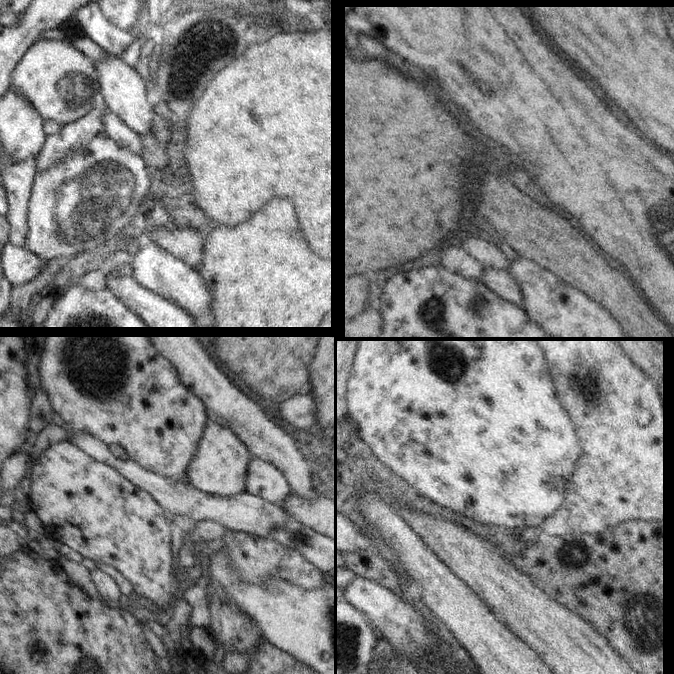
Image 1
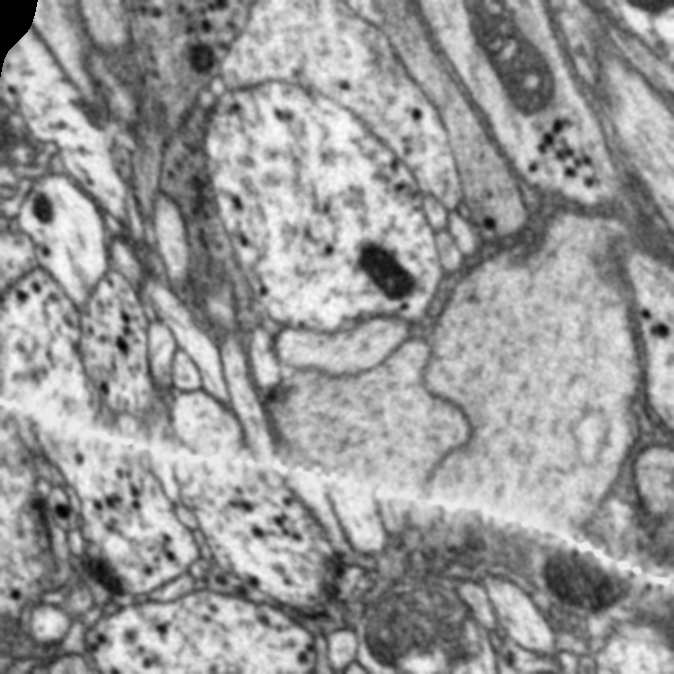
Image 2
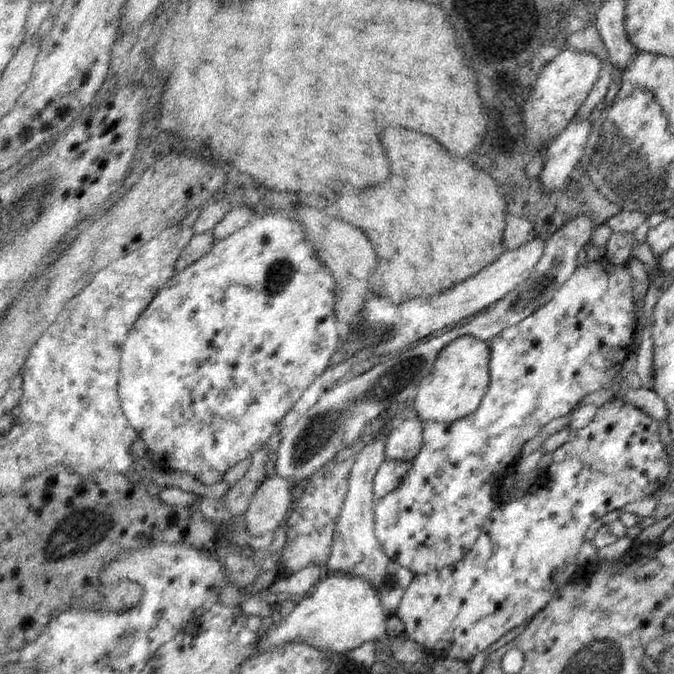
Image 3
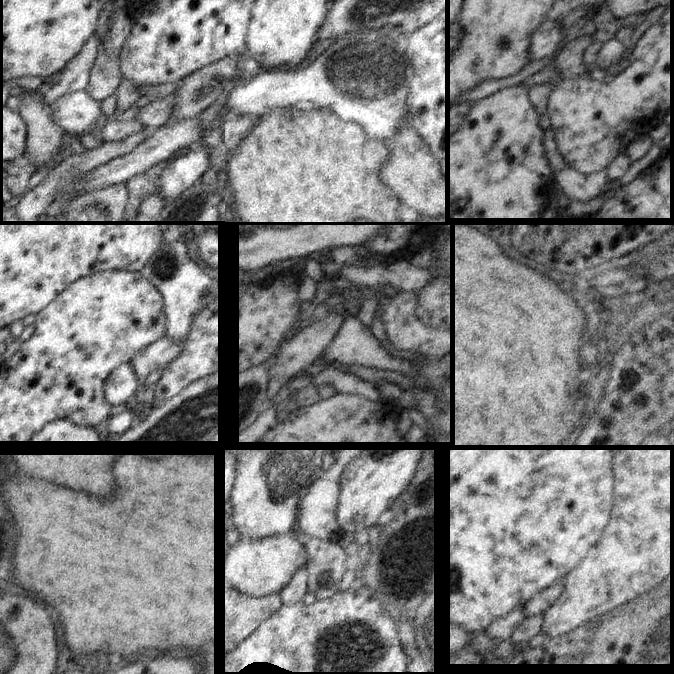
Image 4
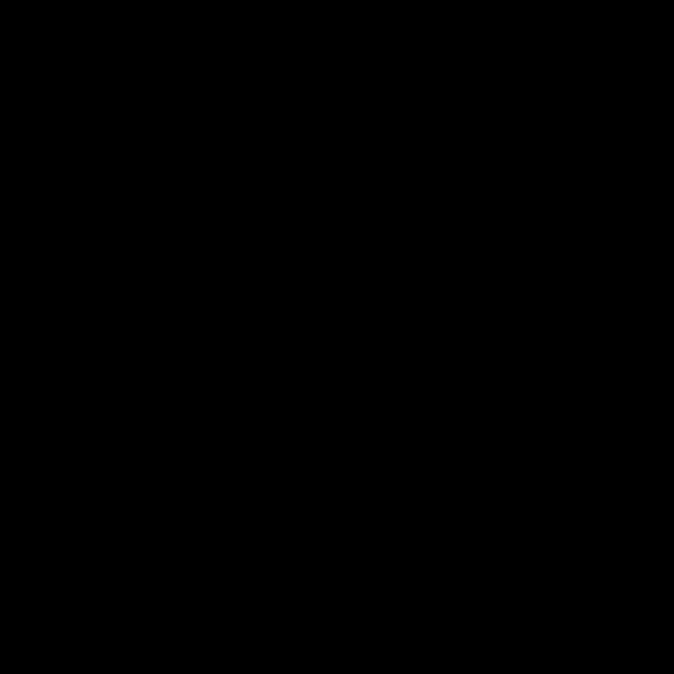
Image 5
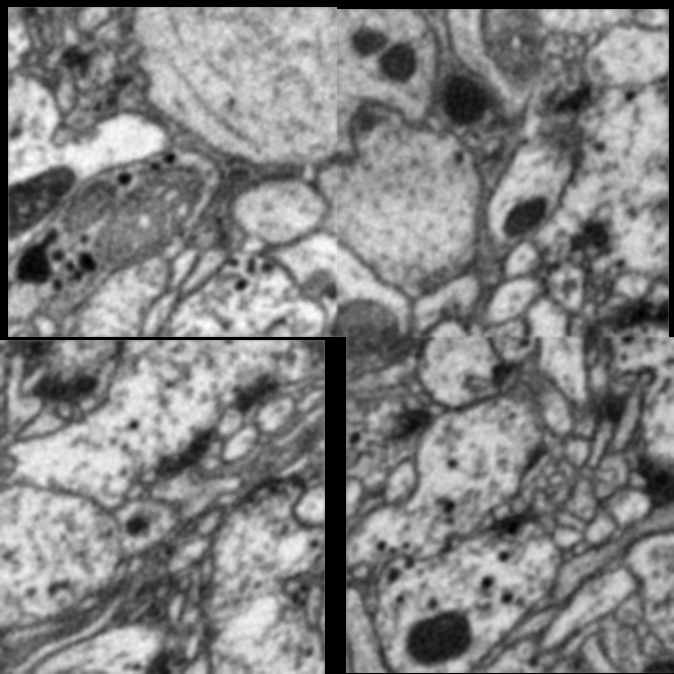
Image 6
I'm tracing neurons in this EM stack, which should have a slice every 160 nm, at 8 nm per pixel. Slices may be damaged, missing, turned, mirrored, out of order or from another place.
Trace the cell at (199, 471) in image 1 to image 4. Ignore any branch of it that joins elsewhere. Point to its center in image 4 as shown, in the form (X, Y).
(282, 25)

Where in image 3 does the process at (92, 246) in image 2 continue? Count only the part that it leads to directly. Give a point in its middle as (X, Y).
(344, 611)

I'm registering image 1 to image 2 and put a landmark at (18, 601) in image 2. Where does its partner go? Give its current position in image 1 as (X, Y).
(8, 592)

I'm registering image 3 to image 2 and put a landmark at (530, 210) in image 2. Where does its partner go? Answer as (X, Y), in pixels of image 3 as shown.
(192, 133)

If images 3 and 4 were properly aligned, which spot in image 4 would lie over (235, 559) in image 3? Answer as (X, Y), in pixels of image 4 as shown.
(332, 316)

